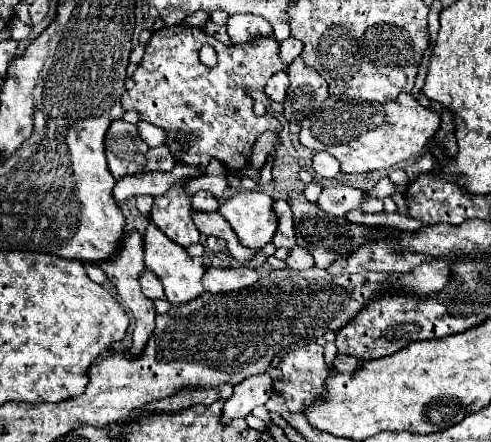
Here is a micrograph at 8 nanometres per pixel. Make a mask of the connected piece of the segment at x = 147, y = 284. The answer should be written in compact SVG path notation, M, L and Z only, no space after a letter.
M149 269L141 275L141 289L143 289L143 295L149 299L165 299L163 285L161 285L159 277Z

